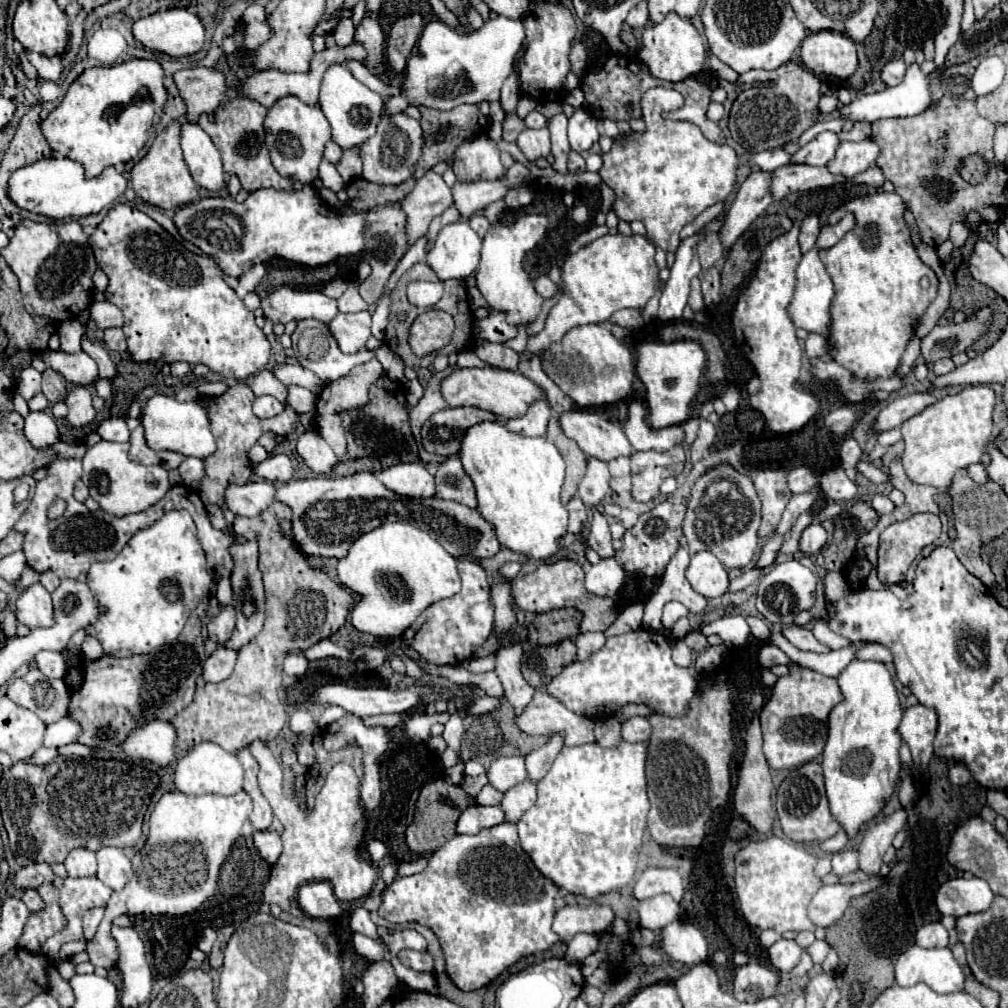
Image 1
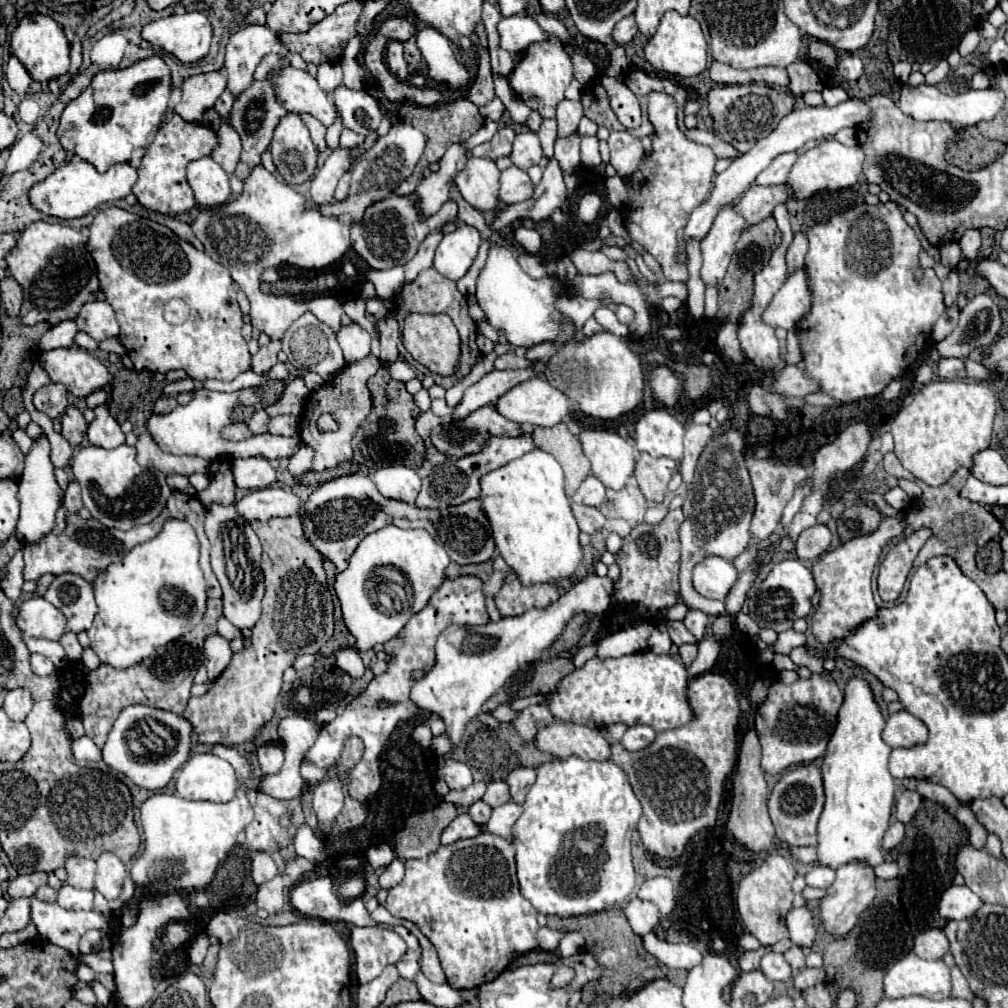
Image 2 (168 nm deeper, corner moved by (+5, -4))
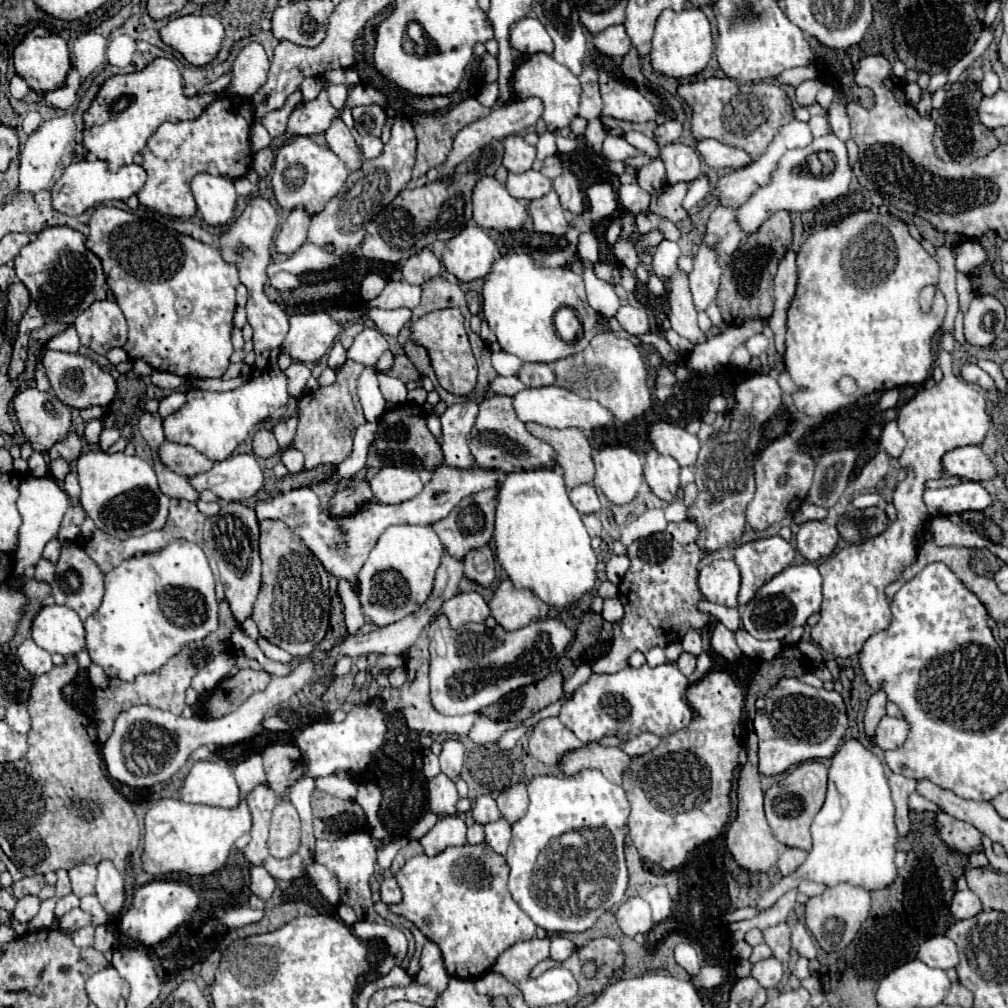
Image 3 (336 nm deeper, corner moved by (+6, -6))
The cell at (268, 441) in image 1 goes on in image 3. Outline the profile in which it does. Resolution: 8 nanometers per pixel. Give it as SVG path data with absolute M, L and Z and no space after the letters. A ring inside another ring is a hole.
M259 429L255 435L253 435L253 453L267 459L271 455L275 455L279 451L277 447L277 441L275 441L275 435L269 431L269 429Z

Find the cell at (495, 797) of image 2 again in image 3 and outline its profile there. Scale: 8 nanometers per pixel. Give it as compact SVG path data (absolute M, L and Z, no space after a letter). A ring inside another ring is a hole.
M481 795L481 797L477 797L475 803L473 803L471 813L473 813L473 819L475 819L477 823L483 823L483 825L501 817L499 807L497 807L497 801L495 801L491 795Z

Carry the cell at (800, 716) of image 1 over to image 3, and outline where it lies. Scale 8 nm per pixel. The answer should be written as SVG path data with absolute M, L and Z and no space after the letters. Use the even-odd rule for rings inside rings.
M781 679L765 697L757 699L755 733L759 737L759 771L781 775L791 765L835 755L847 731L843 697L837 691L815 689L797 679Z

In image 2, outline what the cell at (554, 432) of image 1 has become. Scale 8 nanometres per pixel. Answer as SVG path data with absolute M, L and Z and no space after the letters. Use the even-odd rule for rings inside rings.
M560 423L554 427L534 427L532 439L540 449L552 453L556 461L560 461L566 475L566 495L572 497L580 487L580 481L590 475L590 461L584 455L578 437Z

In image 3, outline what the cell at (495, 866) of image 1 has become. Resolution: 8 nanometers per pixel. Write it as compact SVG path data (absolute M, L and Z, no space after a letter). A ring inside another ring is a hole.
M487 843L447 847L435 857L415 855L395 877L403 899L391 907L391 913L409 919L441 949L445 969L455 979L479 979L495 965L503 951L517 941L535 937L535 923L527 919L507 889L507 859Z

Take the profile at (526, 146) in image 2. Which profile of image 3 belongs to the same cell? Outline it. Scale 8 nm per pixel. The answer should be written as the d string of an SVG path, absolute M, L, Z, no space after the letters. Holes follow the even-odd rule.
M521 135L505 137L503 145L505 145L503 165L507 167L507 171L523 173L523 171L531 169L533 161L535 161L535 155L537 155L537 149L533 145L525 143L525 139Z

